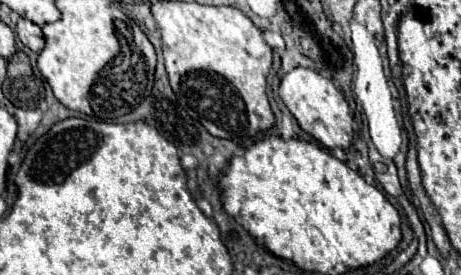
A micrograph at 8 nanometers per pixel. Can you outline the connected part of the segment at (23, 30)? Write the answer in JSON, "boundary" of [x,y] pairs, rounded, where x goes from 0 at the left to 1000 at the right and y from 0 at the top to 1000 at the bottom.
{"boundary":[[[43,65],[39,87],[35,87],[35,124],[39,124],[39,138],[48,145],[48,160],[61,167],[61,175],[74,182],[74,189],[87,189],[87,182],[95,175],[95,160],[100,160],[87,95],[78,95],[78,87],[65,80],[65,73]]]}

